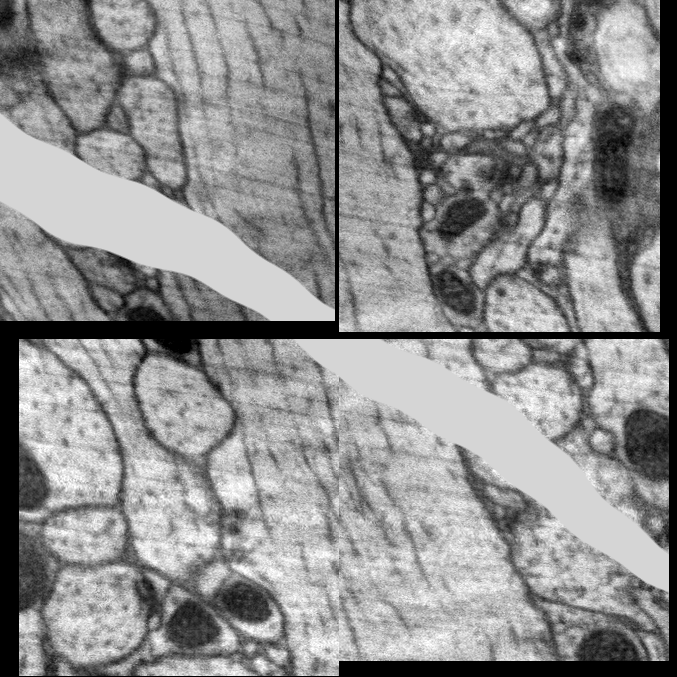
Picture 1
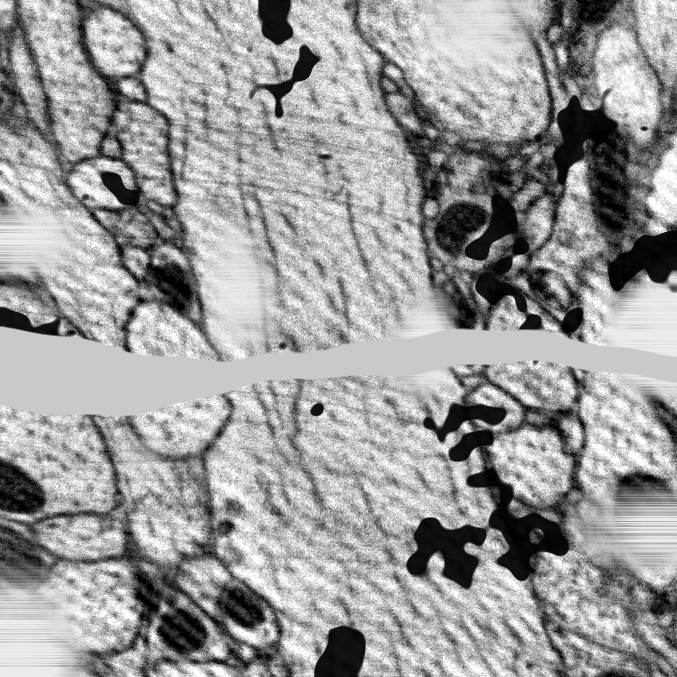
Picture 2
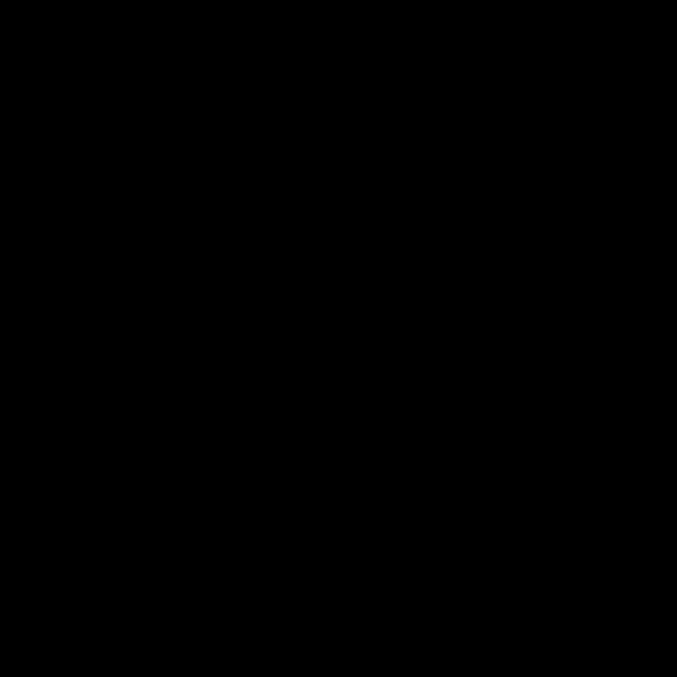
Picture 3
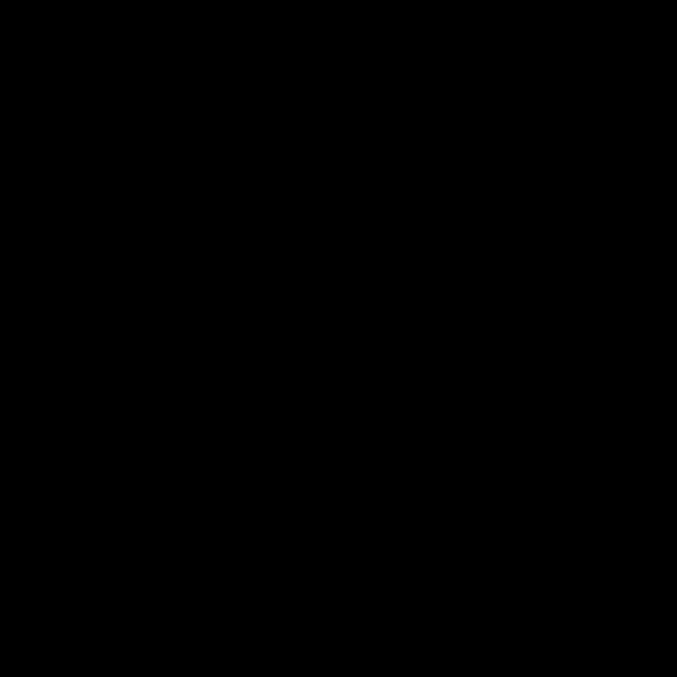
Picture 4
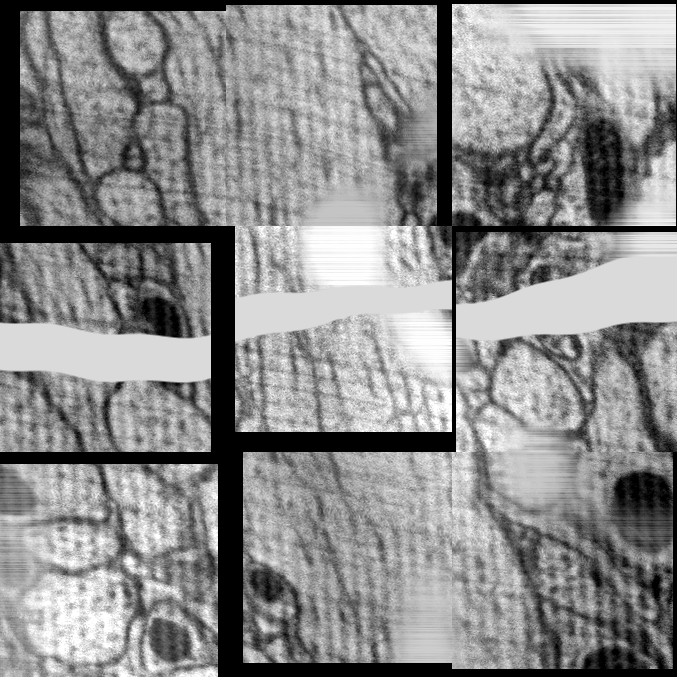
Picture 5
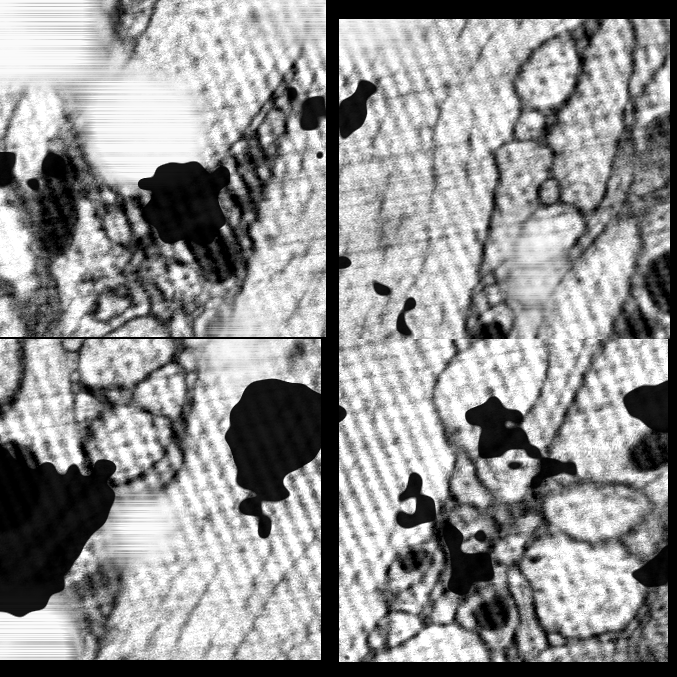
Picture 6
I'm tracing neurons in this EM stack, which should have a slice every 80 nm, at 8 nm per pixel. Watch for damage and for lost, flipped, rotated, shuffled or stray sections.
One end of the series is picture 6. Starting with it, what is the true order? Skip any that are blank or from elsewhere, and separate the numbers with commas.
6, 5, 2, 1

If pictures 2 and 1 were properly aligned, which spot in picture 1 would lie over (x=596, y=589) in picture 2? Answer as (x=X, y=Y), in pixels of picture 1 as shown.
(x=578, y=558)

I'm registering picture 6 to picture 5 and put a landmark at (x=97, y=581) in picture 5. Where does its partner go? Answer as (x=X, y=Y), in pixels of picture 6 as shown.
(x=561, y=546)

